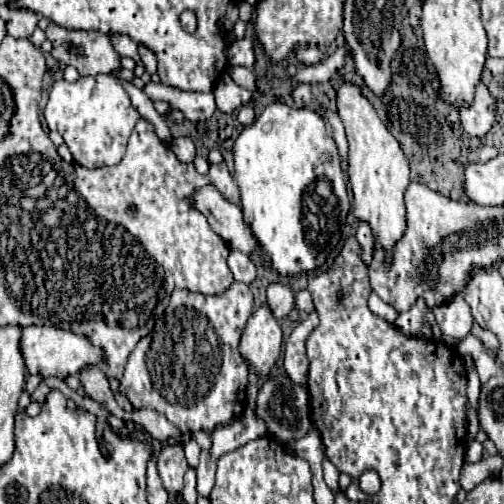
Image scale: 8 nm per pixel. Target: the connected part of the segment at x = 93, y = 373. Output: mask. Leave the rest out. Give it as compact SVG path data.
M87 367L87 369L81 373L81 385L85 387L87 395L89 395L91 399L95 399L99 405L103 405L111 415L115 415L115 417L119 417L119 419L125 419L125 421L131 419L131 417L117 405L115 395L113 395L113 391L109 389L109 381L107 381L103 369L99 369L99 367Z

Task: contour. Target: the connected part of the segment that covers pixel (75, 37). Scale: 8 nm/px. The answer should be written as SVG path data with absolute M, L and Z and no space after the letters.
M49 23L45 29L47 39L53 43L53 59L61 65L73 65L81 77L87 75L99 75L99 73L117 73L121 71L121 55L115 51L115 45L107 35L101 35L97 31L75 31L59 27L57 23Z

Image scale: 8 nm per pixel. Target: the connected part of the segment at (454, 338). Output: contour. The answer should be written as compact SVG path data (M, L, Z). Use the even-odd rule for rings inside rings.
M457 295L457 299L453 299L453 303L447 303L445 307L437 307L437 311L433 313L441 329L443 343L457 345L461 339L465 339L471 333L473 317L463 295Z

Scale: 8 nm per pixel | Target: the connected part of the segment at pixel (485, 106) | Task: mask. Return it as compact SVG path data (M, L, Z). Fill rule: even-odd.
M483 83L477 85L473 107L461 109L461 125L471 137L485 137L495 123L495 99Z

